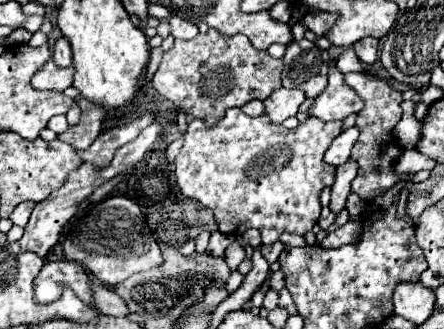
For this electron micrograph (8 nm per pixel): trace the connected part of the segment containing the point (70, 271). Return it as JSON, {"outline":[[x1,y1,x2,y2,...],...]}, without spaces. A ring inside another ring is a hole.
{"outline":[[50,261,42,267,34,281,34,299,38,303,50,303,56,301,62,295,64,287,70,287,82,301,94,307,94,299,88,289,88,273,78,263,66,263,66,261]]}

